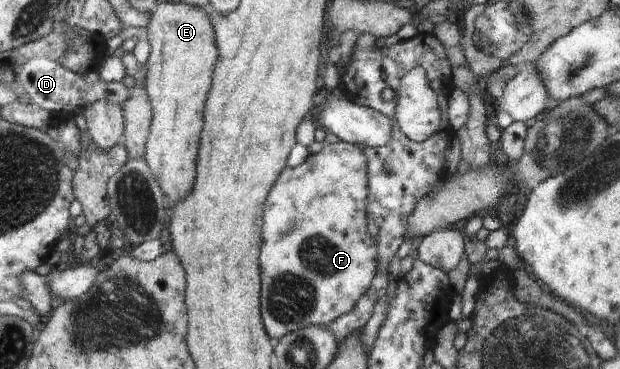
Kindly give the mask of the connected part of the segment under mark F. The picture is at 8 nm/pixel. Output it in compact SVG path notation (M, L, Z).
M346 141L334 142L334 144L327 144L318 153L310 153L302 164L296 167L286 167L282 174L278 176L276 184L270 188L270 194L264 202L264 224L262 224L262 246L260 246L260 268L262 268L262 294L260 294L260 306L262 306L262 322L264 328L268 332L270 338L280 340L284 334L298 330L299 328L306 328L307 326L323 326L327 328L333 320L338 316L342 316L350 312L355 306L364 292L368 292L374 276L376 276L376 253L378 246L376 246L377 238L371 236L368 232L367 226L367 210L366 199L368 198L368 168L366 156L362 152L360 145L347 143Z

